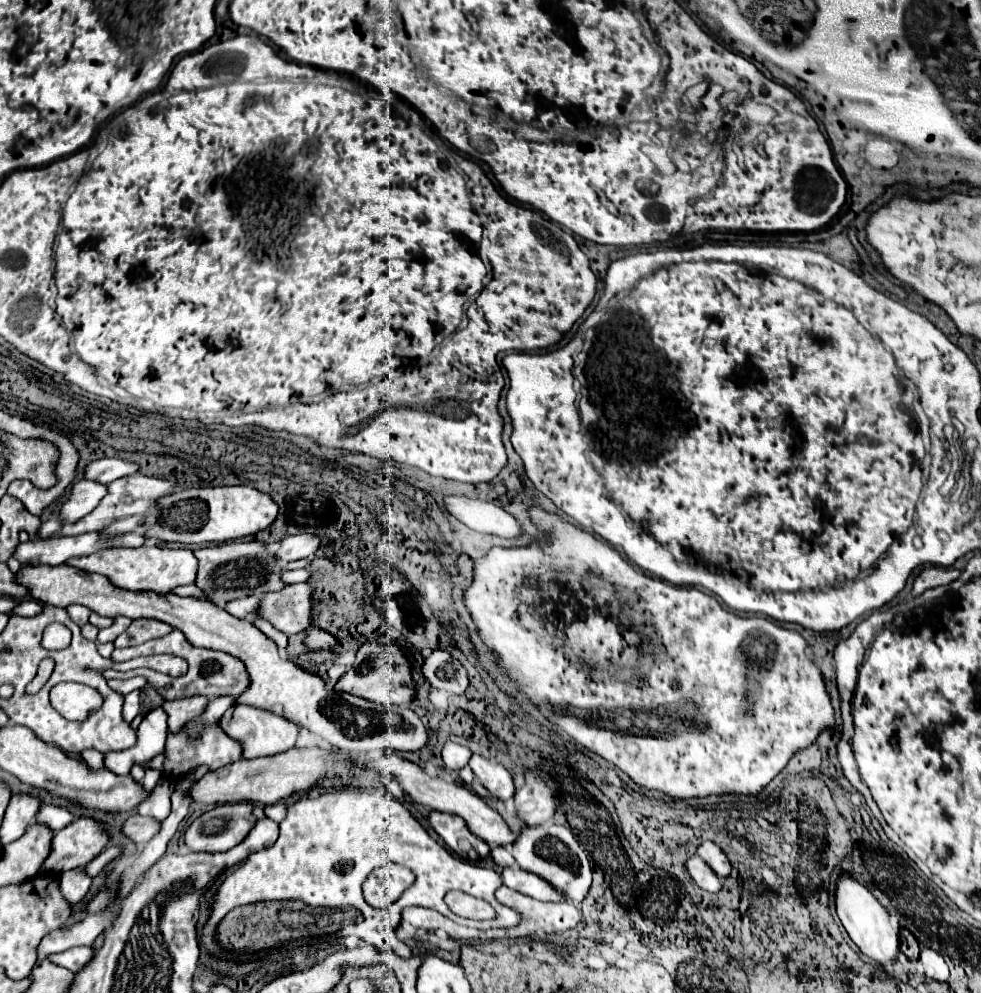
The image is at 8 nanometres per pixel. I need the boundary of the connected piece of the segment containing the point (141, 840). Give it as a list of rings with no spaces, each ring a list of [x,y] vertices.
[[[130,815],[124,825],[122,833],[136,843],[136,847],[148,843],[160,829],[160,823],[156,823],[152,817],[142,817],[142,815]]]

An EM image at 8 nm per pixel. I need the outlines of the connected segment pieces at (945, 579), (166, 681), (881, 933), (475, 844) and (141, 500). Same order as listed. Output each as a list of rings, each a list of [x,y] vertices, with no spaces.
[[[926,567],[912,583],[912,595],[918,597],[928,589],[940,587],[940,585],[950,585],[954,579],[958,579],[960,571],[956,569],[944,569],[944,567]]]
[[[172,631],[170,635],[166,637],[160,637],[160,639],[152,639],[152,641],[146,641],[138,647],[126,647],[126,649],[114,649],[112,653],[112,661],[128,661],[132,657],[140,657],[140,655],[152,655],[152,653],[174,653],[182,659],[188,661],[188,673],[182,675],[182,677],[170,677],[170,675],[162,675],[158,671],[152,671],[152,669],[136,669],[136,671],[128,671],[128,673],[118,673],[114,669],[108,669],[104,671],[104,677],[106,679],[130,679],[130,677],[136,677],[136,675],[142,675],[148,685],[152,685],[152,689],[156,689],[162,699],[166,701],[174,701],[174,699],[180,699],[180,697],[194,697],[194,695],[204,695],[208,699],[212,697],[220,697],[220,695],[232,695],[232,697],[238,697],[244,693],[244,689],[250,685],[250,677],[248,677],[248,671],[246,671],[246,665],[238,659],[238,657],[232,657],[228,653],[222,653],[222,651],[212,651],[212,649],[198,649],[198,647],[192,647],[188,643],[188,639],[184,637],[184,633],[180,631]]]
[[[842,875],[838,879],[838,889],[836,889],[836,913],[850,935],[850,939],[856,943],[856,947],[870,957],[874,963],[886,967],[898,959],[900,951],[900,941],[898,941],[898,929],[890,921],[890,913],[876,901],[876,897],[860,885],[852,875]]]
[[[430,813],[430,825],[434,831],[442,837],[442,841],[462,859],[466,861],[476,861],[476,859],[486,859],[490,855],[490,847],[484,845],[478,837],[474,837],[466,823],[458,815],[448,815],[448,813]]]
[[[134,473],[134,477],[120,477],[112,483],[108,483],[106,487],[108,487],[108,493],[106,493],[104,501],[100,501],[100,505],[90,515],[80,519],[78,523],[64,525],[58,535],[78,535],[78,533],[86,533],[86,531],[102,531],[104,527],[108,527],[110,523],[114,523],[122,517],[130,517],[130,515],[136,515],[136,513],[146,513],[150,507],[156,505],[156,501],[160,497],[174,491],[174,483],[164,481],[164,479],[156,479],[156,477],[144,477],[140,473]]]

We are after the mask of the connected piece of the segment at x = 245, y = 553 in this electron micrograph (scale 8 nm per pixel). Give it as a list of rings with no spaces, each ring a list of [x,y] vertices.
[[[234,541],[234,543],[222,543],[222,545],[210,545],[194,551],[194,557],[198,559],[198,573],[196,573],[196,587],[204,591],[206,599],[210,603],[222,605],[238,597],[248,595],[262,595],[268,591],[278,591],[284,587],[280,581],[282,569],[278,567],[274,555],[266,549],[260,541]]]

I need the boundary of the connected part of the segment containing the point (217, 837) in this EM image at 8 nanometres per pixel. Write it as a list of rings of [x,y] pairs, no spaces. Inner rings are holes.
[[[250,803],[218,805],[202,813],[184,833],[184,843],[190,851],[222,853],[238,845],[254,827]]]

